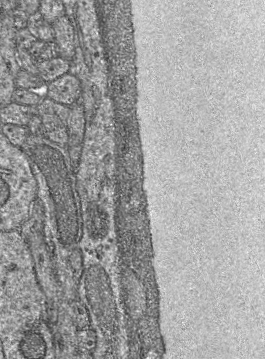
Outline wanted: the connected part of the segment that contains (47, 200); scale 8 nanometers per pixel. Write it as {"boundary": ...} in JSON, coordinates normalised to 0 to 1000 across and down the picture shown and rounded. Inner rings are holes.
{"boundary":[[[106,373],[79,407],[106,437],[140,510],[140,554],[166,585],[162,660],[192,710],[238,827],[264,841],[291,830],[291,788],[260,744],[260,713],[287,694],[309,657],[302,554],[287,529],[287,496],[249,407],[226,407],[166,376]]]}

